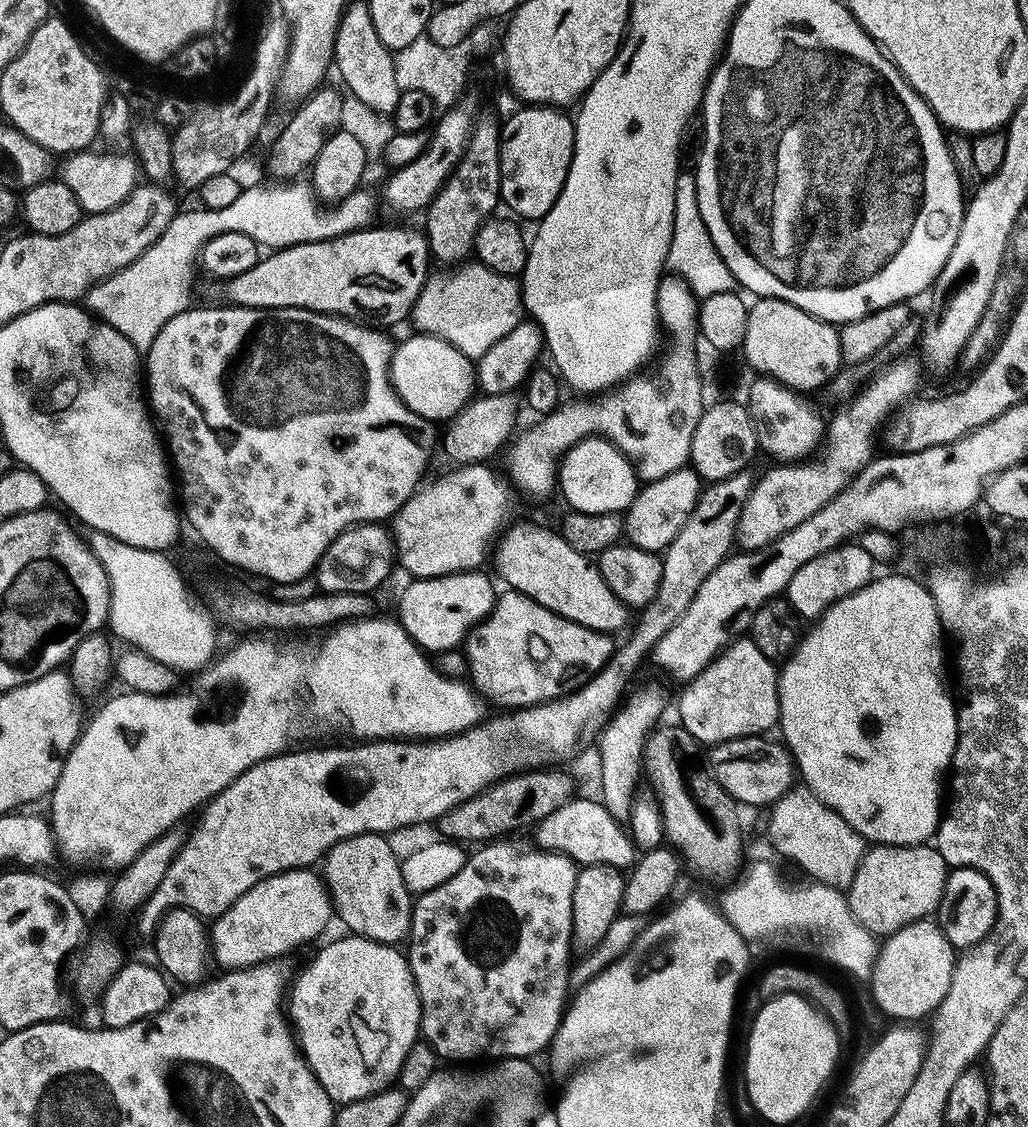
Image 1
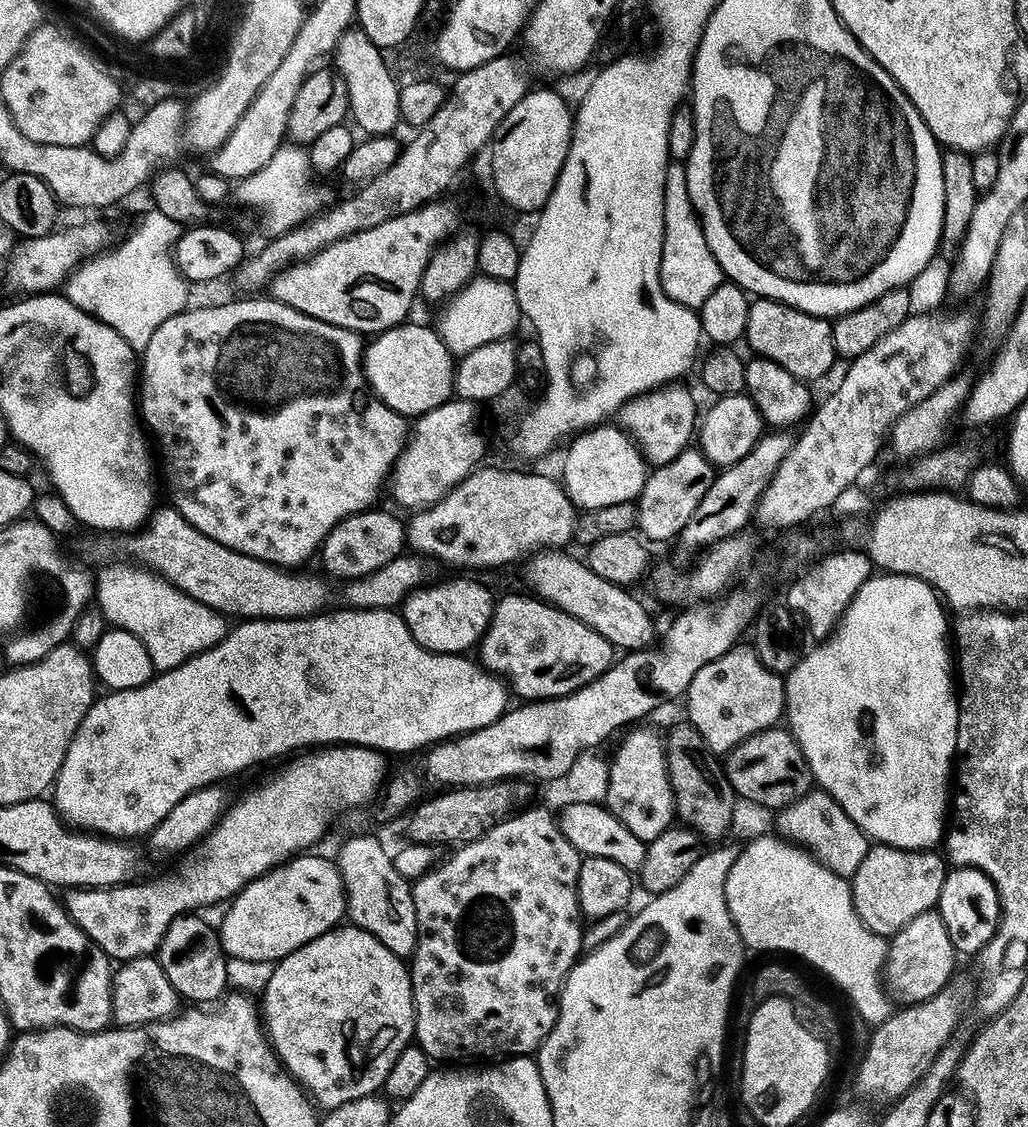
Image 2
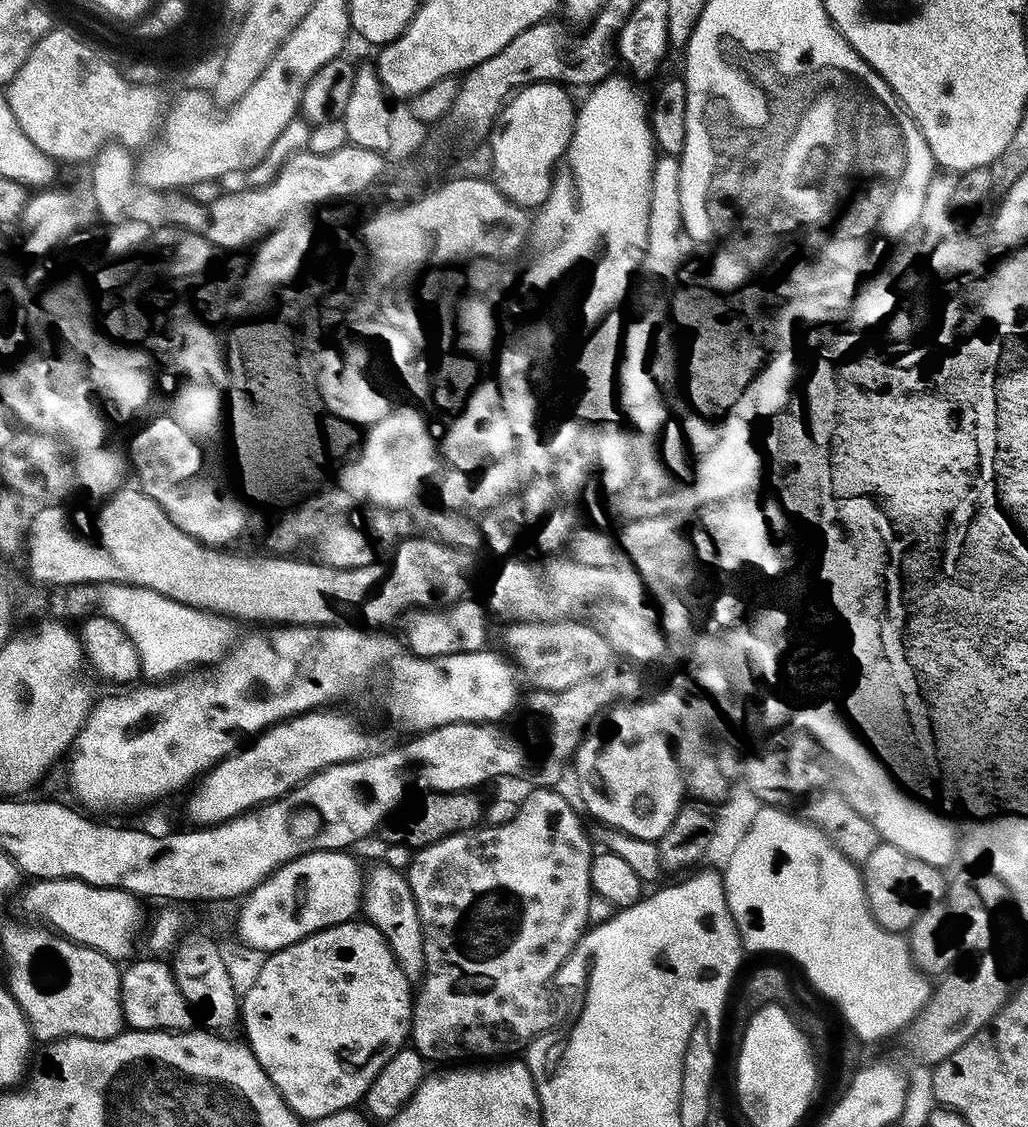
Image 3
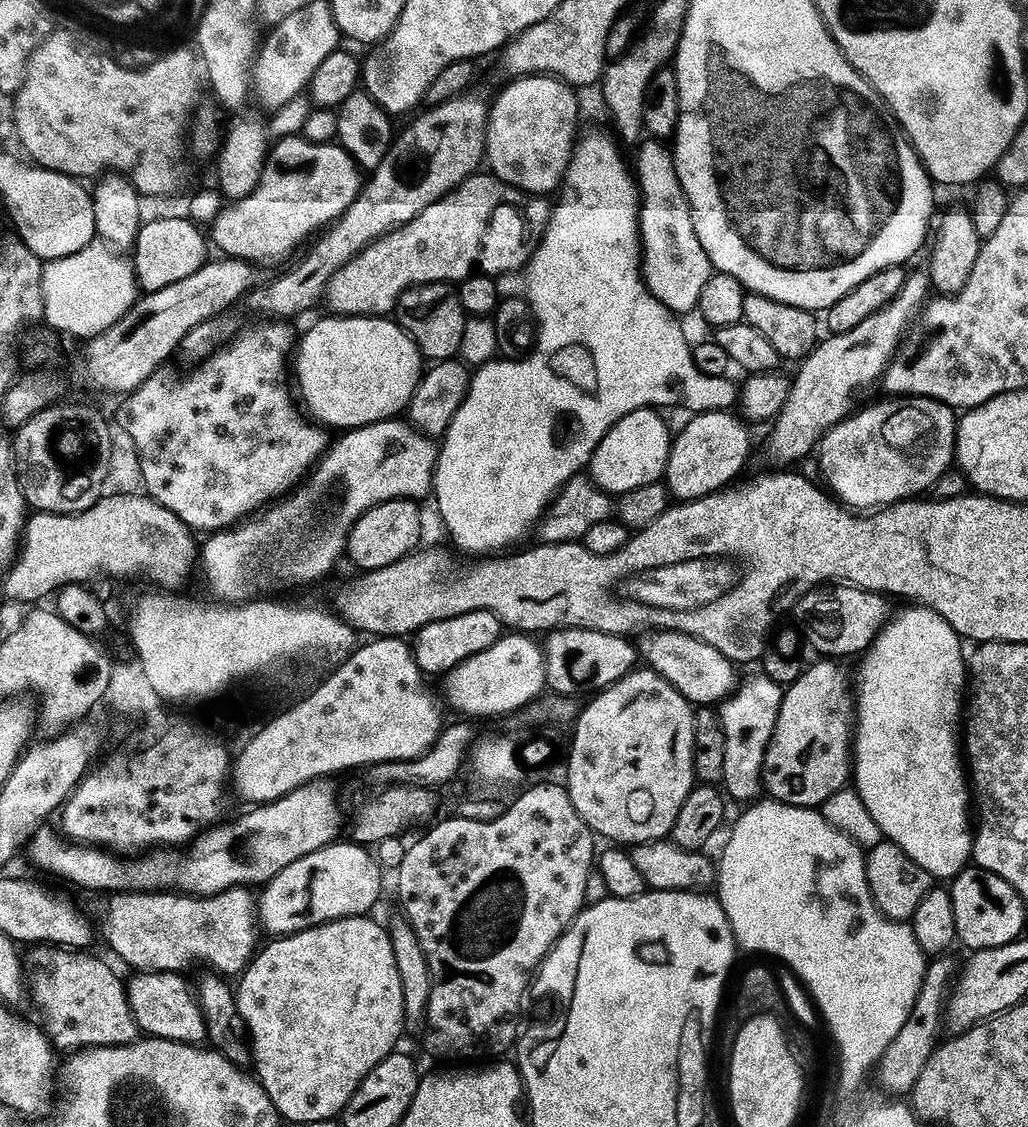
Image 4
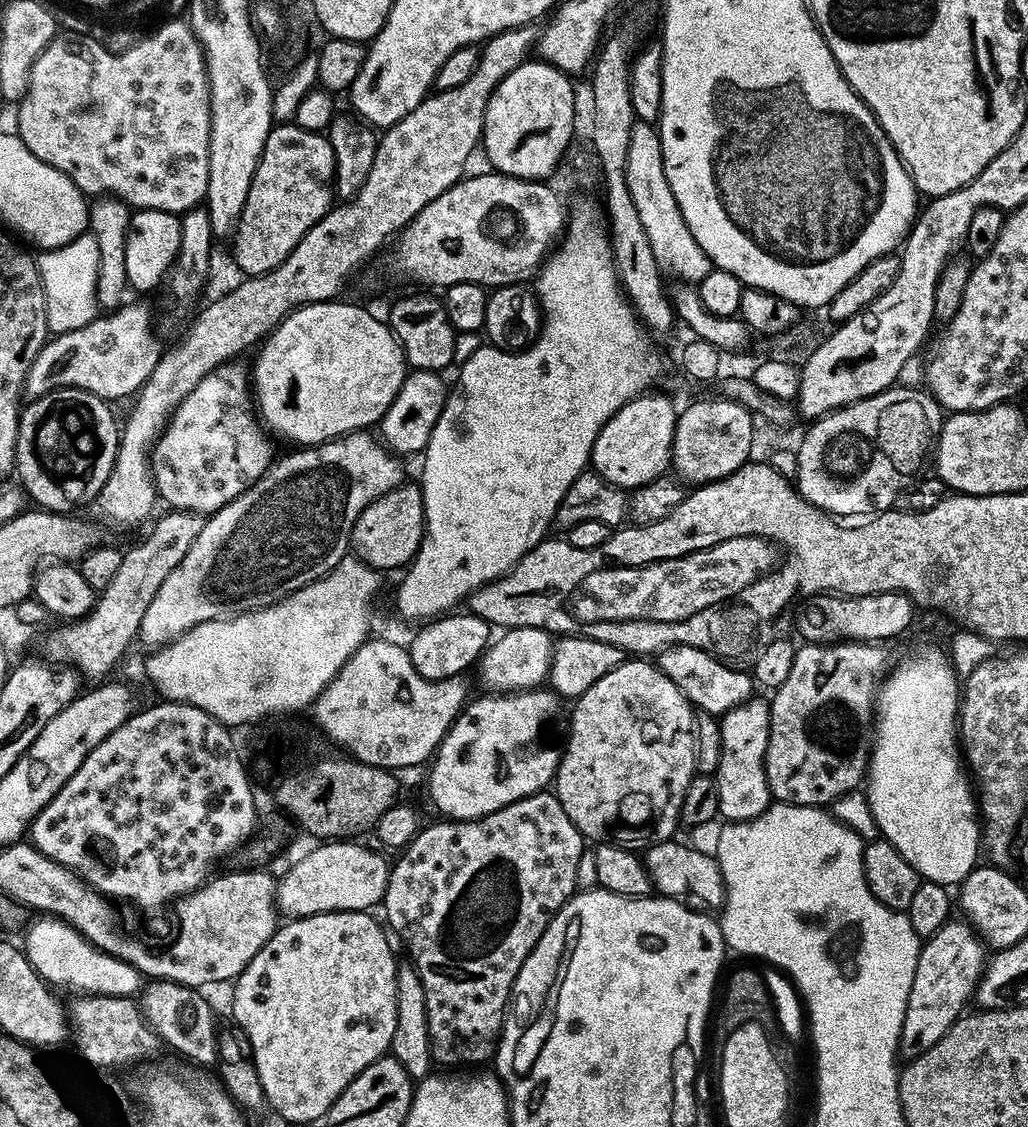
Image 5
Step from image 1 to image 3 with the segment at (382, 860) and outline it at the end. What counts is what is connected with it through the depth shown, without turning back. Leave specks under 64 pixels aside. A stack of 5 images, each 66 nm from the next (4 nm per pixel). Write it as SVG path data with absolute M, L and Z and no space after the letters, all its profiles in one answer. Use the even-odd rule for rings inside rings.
M378 862L362 876L364 891L362 893L362 916L388 940L390 950L402 966L402 974L410 982L419 982L424 978L424 939L422 926L418 918L418 906L412 897L405 873L396 871L385 862Z

